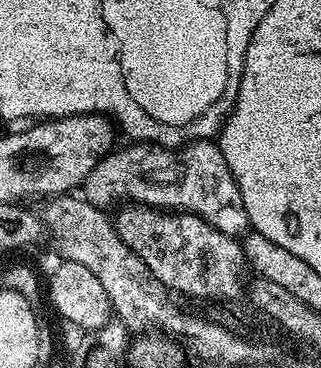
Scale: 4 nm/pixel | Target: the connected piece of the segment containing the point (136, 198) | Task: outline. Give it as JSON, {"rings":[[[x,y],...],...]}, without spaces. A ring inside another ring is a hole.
{"rings":[[[197,139],[179,149],[139,141],[128,146],[132,147],[109,151],[85,177],[82,195],[89,203],[108,209],[111,203],[120,205],[127,201],[132,205],[197,215],[214,229],[233,237],[243,236],[249,230],[242,193],[226,165],[226,157],[222,157],[215,142]]]}

